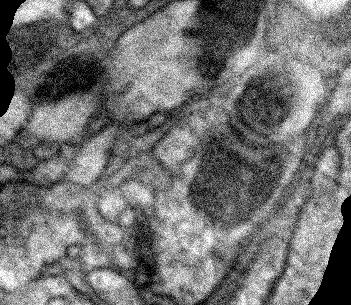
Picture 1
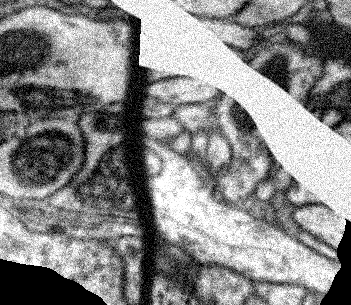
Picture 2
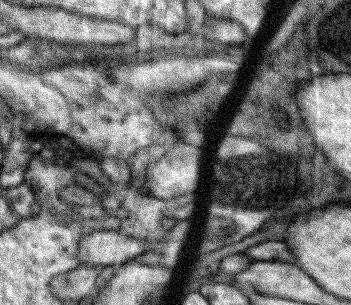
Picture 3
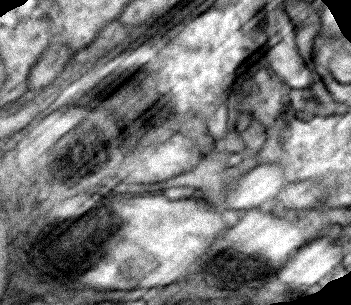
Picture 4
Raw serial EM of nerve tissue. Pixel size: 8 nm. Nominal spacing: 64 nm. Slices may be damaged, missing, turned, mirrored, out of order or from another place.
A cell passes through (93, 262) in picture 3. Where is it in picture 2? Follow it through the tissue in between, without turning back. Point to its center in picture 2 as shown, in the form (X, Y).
(184, 90)

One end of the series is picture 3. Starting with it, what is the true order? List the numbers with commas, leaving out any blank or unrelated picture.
3, 4, 1, 2

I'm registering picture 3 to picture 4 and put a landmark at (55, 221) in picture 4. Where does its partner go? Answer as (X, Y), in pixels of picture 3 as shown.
(265, 149)

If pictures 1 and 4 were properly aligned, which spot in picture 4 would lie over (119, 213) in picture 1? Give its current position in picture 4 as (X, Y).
(248, 127)

